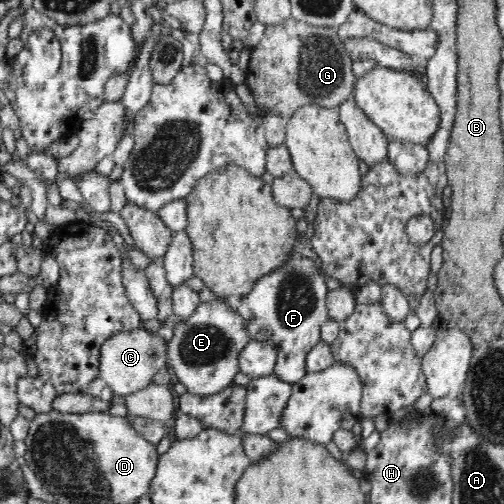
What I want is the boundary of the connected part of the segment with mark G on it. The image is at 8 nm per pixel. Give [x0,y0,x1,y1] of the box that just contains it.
[245,17,357,121]

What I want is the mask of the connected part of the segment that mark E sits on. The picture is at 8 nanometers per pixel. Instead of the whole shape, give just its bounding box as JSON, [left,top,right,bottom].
[167,300,251,395]

